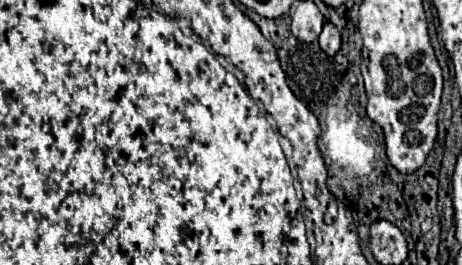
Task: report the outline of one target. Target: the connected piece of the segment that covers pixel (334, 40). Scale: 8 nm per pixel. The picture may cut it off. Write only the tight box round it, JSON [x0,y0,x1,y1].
[319,22,341,56]

